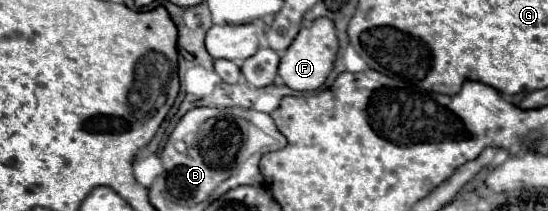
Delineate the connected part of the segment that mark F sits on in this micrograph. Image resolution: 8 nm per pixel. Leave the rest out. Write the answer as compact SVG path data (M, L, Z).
M319 18L307 26L303 26L289 46L289 50L283 54L279 64L279 76L285 86L293 90L317 90L325 84L329 72L333 70L335 56L339 50L339 40L335 32L335 24L327 18Z

